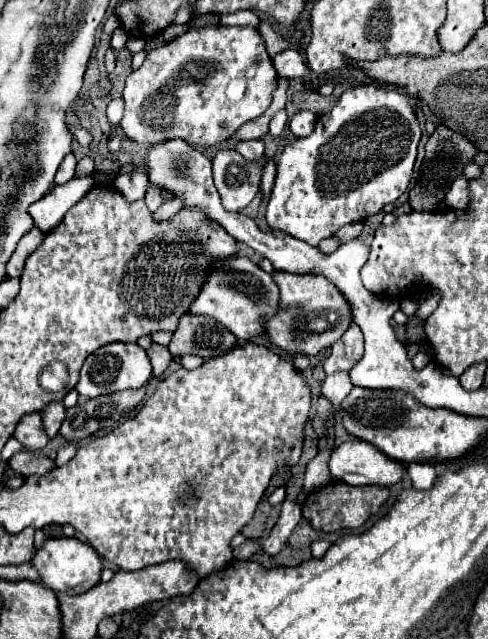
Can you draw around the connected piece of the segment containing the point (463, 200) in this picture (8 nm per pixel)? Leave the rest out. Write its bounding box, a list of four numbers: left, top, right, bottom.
[445,177,469,209]

